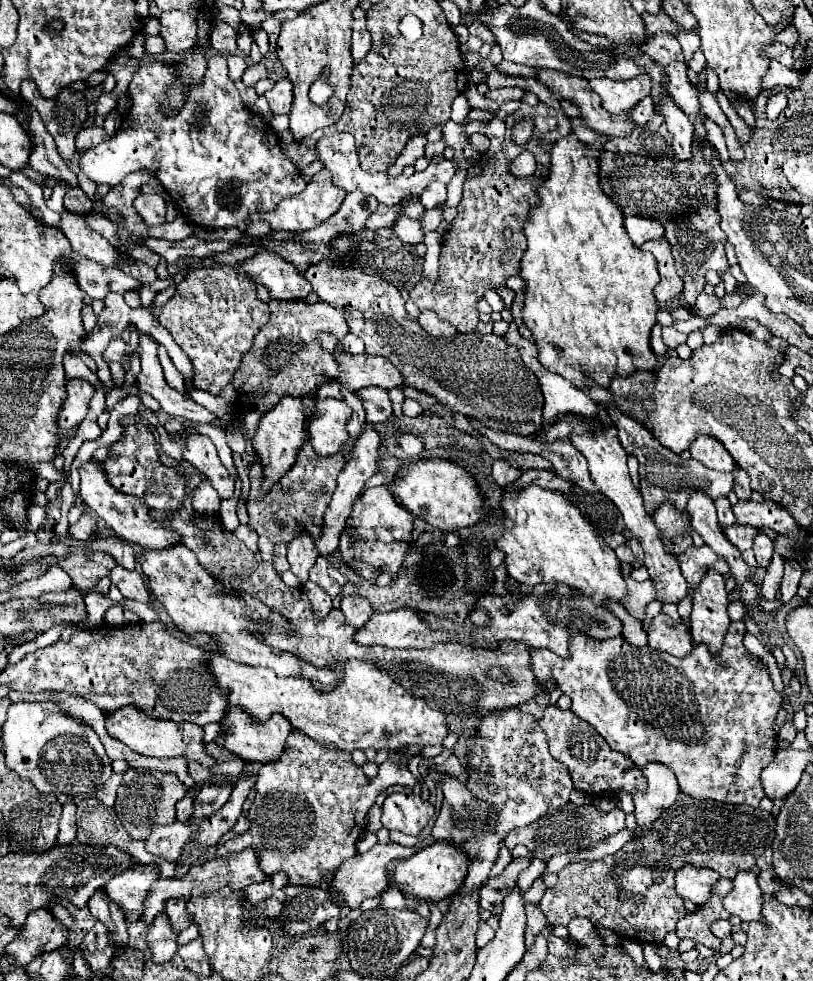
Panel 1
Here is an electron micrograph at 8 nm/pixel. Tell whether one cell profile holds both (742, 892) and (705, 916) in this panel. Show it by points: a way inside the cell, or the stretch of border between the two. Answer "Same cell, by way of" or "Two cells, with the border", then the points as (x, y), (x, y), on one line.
Two cells, with the border (732, 879), (733, 890), (723, 898), (723, 906), (732, 915)

